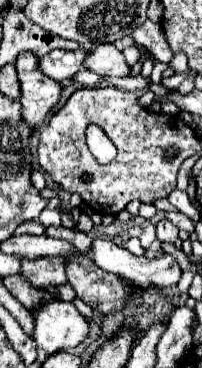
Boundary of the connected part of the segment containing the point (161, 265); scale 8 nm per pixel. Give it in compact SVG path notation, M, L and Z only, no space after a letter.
M96 238L88 256L102 270L120 274L122 278L138 286L172 286L178 284L182 276L178 262L170 254L150 260L146 256L134 256L112 240Z

